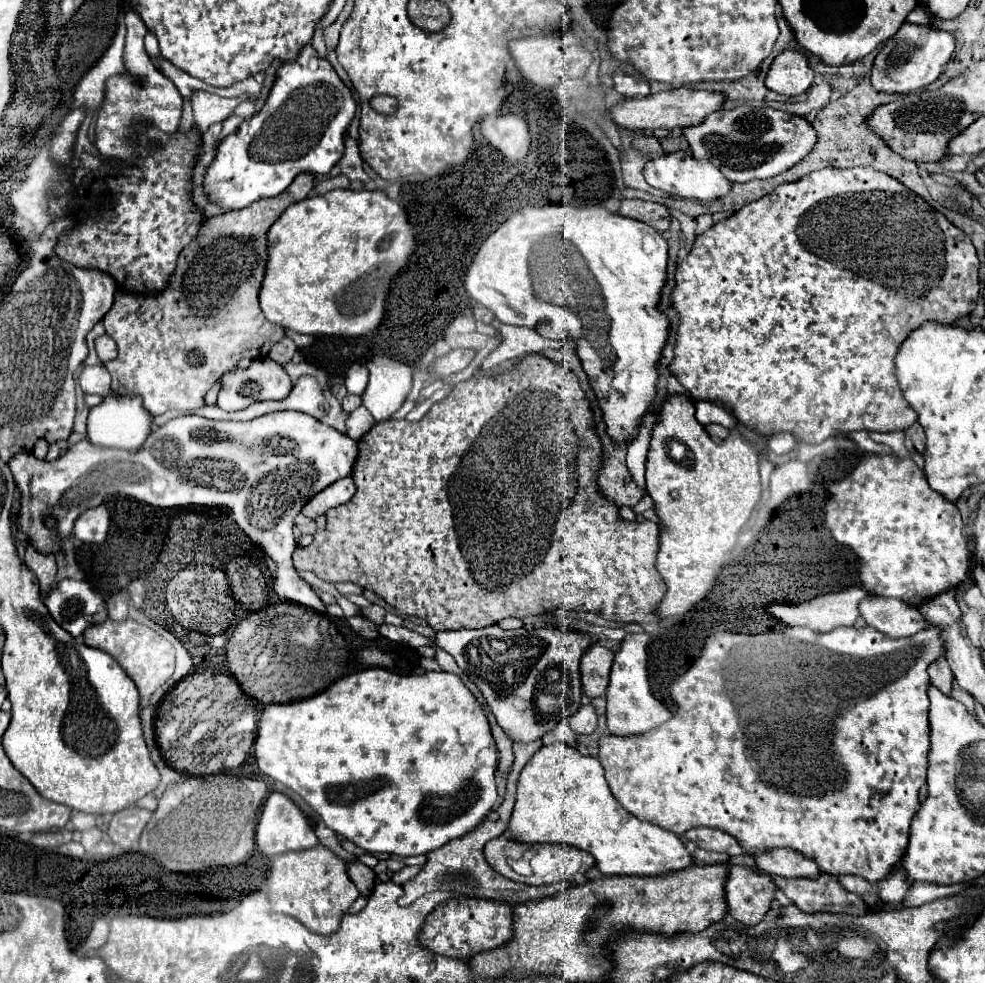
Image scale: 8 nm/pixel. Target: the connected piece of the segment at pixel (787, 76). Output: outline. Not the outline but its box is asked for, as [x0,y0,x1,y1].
[765,47,815,95]

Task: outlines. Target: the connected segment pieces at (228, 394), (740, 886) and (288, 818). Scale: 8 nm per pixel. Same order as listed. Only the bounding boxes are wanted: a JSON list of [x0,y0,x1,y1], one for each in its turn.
[[217,357,291,411],[725,865,775,925],[255,793,319,857]]

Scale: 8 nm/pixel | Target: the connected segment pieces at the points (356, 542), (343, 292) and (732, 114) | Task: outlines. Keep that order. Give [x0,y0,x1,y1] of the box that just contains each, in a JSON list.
[[293,355,667,633],[259,189,417,337],[683,105,817,183]]

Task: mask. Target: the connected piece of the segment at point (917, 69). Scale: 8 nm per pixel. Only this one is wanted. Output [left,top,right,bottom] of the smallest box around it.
[871,23,955,93]

